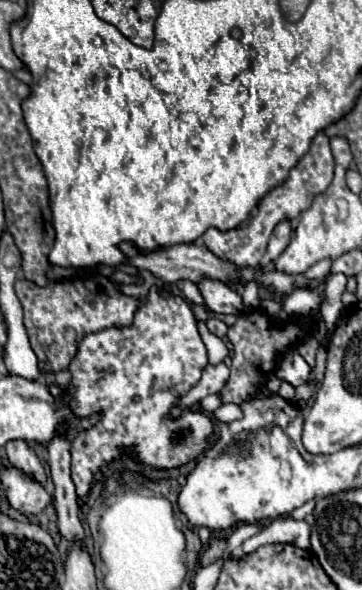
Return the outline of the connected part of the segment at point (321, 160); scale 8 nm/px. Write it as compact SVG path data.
M320 132L312 140L312 146L306 152L306 156L290 170L288 180L282 186L268 192L260 200L256 212L252 214L252 218L248 222L244 222L240 228L228 230L228 232L220 232L216 228L210 228L202 236L202 242L212 252L216 252L216 256L234 262L236 266L258 266L264 252L266 252L266 246L268 246L268 240L270 240L274 226L282 220L292 220L298 214L302 214L304 210L308 210L314 196L318 196L320 192L324 192L330 186L332 176L334 176L334 156L332 156L332 150L330 150L330 138L324 132Z

